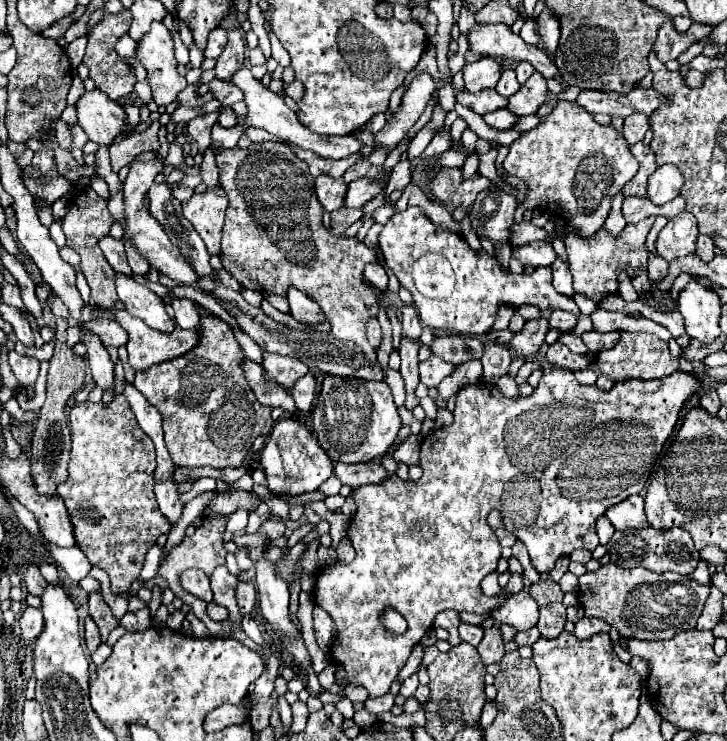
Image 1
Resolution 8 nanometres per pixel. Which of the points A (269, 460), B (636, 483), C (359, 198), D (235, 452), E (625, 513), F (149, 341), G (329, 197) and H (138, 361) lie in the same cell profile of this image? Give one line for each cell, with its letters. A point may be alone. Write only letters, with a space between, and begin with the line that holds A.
A
B
C
D
E
F H
G

